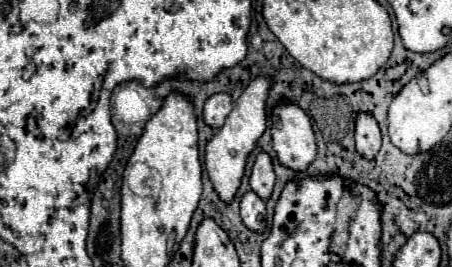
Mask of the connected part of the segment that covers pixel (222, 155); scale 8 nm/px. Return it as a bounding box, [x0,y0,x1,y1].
[205,77,271,203]

